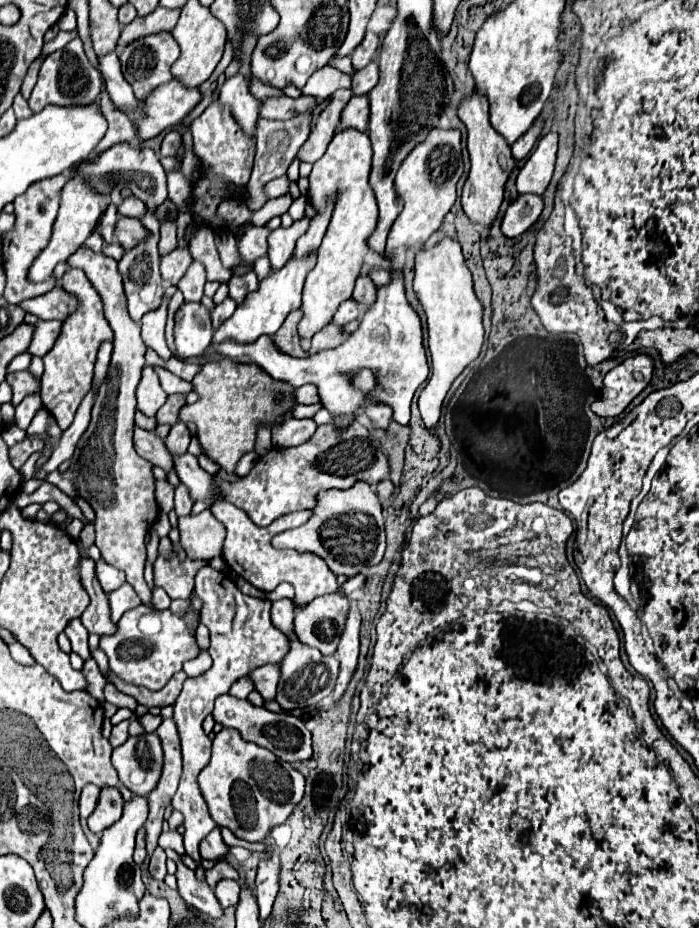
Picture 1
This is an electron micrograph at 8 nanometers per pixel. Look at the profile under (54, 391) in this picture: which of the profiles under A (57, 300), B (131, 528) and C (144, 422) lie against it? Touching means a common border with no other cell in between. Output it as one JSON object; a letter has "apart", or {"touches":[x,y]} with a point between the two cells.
{"A":{"touches":[69,295]},"B":{"touches":[99,297]},"C":"apart"}

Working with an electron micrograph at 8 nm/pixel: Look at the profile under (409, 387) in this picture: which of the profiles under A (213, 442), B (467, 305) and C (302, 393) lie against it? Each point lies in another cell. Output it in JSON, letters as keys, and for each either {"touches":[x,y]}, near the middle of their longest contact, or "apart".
{"A":{"touches":[259,369]},"B":{"touches":[428,371]},"C":{"touches":[313,385]}}

